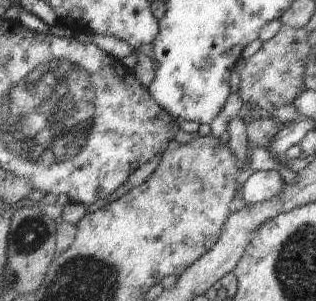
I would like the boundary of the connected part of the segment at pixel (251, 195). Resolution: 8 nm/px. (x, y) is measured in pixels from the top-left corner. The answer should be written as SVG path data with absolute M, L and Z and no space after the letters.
M274 170L246 172L240 179L239 191L242 201L252 205L260 201L274 199L282 189L283 180Z

